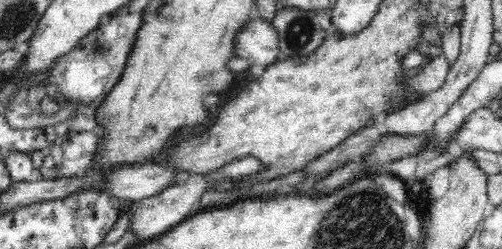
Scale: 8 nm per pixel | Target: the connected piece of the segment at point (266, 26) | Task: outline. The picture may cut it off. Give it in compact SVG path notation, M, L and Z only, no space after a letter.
M250 16L250 19L236 33L233 51L238 57L248 60L247 66L260 64L260 66L267 67L278 61L278 46L279 34L274 28L273 21L264 19L264 17Z

